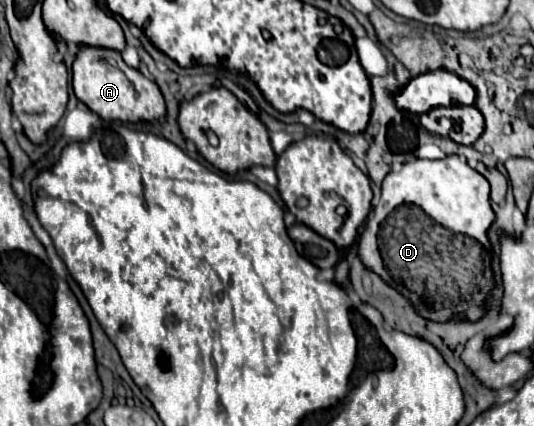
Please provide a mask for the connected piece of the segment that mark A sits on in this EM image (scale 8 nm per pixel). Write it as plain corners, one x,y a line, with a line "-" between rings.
79,47
77,59
73,63
73,91
79,101
83,101
105,121
159,121
167,113
159,87
143,77
137,69
127,67
121,55
111,49

